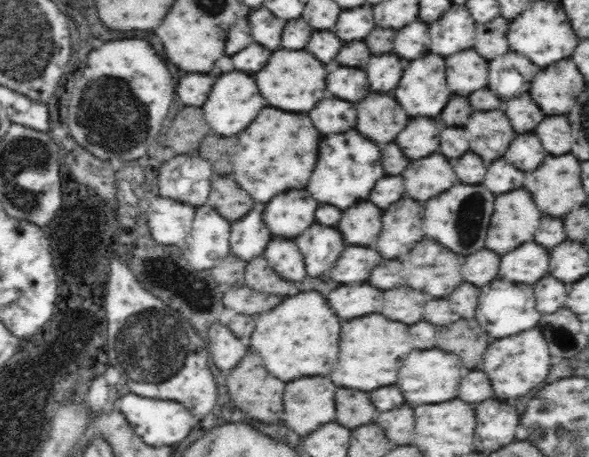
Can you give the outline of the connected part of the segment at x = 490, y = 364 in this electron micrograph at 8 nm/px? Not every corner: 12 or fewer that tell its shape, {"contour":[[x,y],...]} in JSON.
{"contour":[[540,329],[490,343],[496,397],[524,397],[550,373]]}

